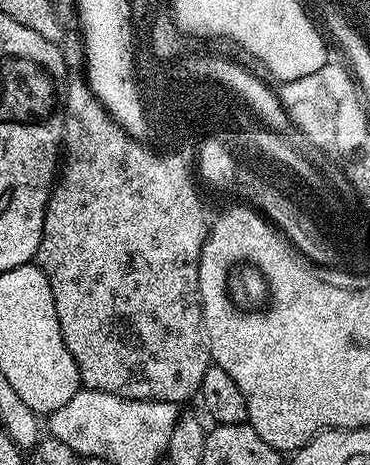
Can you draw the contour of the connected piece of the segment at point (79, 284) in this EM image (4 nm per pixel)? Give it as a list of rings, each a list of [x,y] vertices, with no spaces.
[[[82,76],[71,77],[65,81],[65,109],[67,105],[67,117],[62,118],[61,121],[61,145],[65,150],[65,160],[61,165],[61,176],[58,178],[57,184],[54,186],[51,200],[47,202],[47,214],[43,220],[43,238],[39,244],[39,251],[37,254],[37,264],[43,270],[44,275],[47,276],[51,283],[51,290],[55,299],[55,306],[57,307],[57,317],[61,323],[61,331],[65,343],[69,347],[69,351],[73,355],[73,359],[79,367],[79,380],[88,389],[100,389],[106,393],[116,392],[121,397],[131,397],[135,401],[174,401],[182,403],[186,397],[194,398],[199,391],[199,384],[201,379],[205,379],[205,371],[209,364],[209,350],[207,342],[203,336],[203,305],[199,302],[199,256],[203,250],[203,245],[207,241],[207,234],[209,232],[209,217],[203,214],[203,205],[199,202],[199,193],[195,190],[195,185],[191,182],[193,179],[192,170],[184,171],[182,167],[170,167],[164,163],[159,162],[158,158],[151,157],[150,154],[142,151],[141,143],[125,130],[120,127],[116,121],[107,113],[106,107],[99,102],[97,95],[93,95],[93,91],[89,88],[86,80]]]

